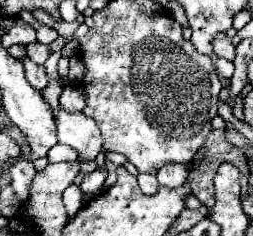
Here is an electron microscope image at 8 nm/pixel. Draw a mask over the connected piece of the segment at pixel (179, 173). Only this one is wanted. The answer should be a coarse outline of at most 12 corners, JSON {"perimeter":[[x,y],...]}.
{"perimeter":[[169,164],[157,172],[165,188],[179,188],[187,180],[185,164]]}

